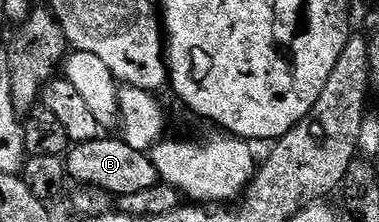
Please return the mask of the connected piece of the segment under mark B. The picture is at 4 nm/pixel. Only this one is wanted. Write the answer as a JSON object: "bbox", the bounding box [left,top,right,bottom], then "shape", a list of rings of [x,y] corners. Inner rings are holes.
{"bbox":[65,137,160,197],"shape":[[[100,137],[93,141],[74,144],[68,150],[65,162],[67,165],[67,174],[74,182],[76,179],[76,184],[86,187],[97,187],[102,191],[106,191],[112,197],[128,195],[129,193],[142,193],[144,189],[153,189],[153,185],[160,182],[159,174],[153,165],[150,154],[145,151],[138,151],[137,149],[129,149],[129,145],[122,137],[115,137],[115,139]]]}

